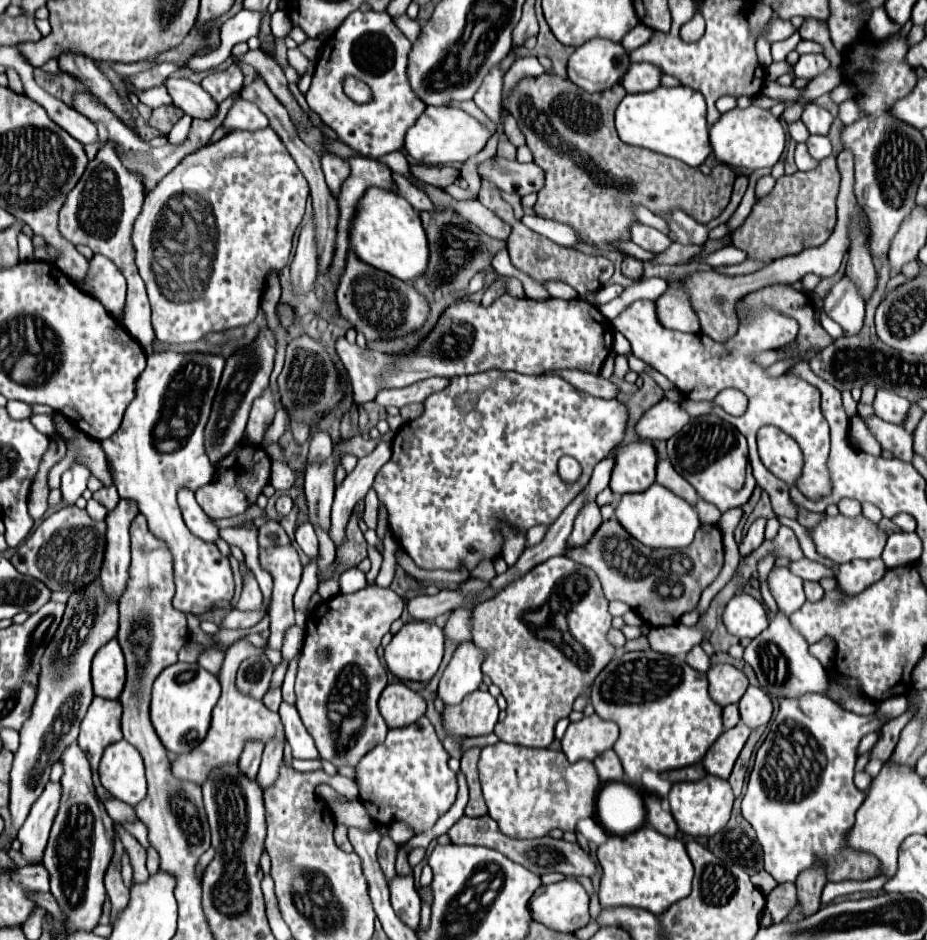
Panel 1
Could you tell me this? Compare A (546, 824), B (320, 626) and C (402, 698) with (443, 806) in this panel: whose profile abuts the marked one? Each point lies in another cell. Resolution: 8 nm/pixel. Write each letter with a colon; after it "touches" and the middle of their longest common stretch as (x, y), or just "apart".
A: apart
B: touches (372, 749)
C: touches (407, 724)

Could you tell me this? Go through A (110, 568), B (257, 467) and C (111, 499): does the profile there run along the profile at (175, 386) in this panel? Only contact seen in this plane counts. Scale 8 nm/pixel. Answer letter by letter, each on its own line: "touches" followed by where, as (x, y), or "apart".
A: touches (132, 500)
B: touches (203, 485)
C: touches (116, 489)

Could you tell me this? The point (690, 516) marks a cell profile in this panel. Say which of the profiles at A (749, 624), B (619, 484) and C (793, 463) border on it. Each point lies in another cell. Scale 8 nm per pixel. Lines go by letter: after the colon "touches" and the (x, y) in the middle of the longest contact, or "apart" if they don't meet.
A: apart
B: touches (637, 492)
C: apart

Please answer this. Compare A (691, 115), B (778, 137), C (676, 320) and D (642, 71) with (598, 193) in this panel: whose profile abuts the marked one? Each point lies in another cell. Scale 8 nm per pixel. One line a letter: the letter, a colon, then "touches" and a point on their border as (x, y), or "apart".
A: touches (641, 146)
B: touches (726, 164)
C: apart
D: touches (623, 87)

